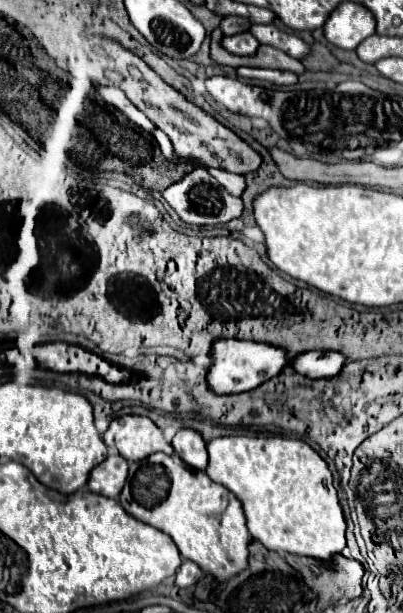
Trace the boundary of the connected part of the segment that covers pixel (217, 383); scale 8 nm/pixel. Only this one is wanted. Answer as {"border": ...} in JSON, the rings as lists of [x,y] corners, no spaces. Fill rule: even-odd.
{"border":[[[215,339],[209,355],[211,355],[213,363],[207,369],[205,381],[207,381],[207,387],[215,395],[233,395],[233,393],[251,391],[253,387],[275,377],[289,365],[289,357],[287,357],[285,349],[271,347],[267,343],[243,341],[243,339]]]}

